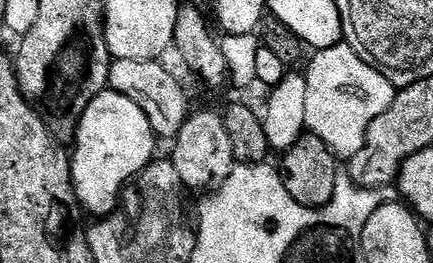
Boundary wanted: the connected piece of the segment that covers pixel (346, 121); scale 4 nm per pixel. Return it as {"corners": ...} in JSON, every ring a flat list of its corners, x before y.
{"corners":[[344,42,314,51,312,56,309,69,303,72,307,82,305,127,332,150,338,161,348,162,363,150,371,122,392,106,395,89,391,81,367,66]]}

